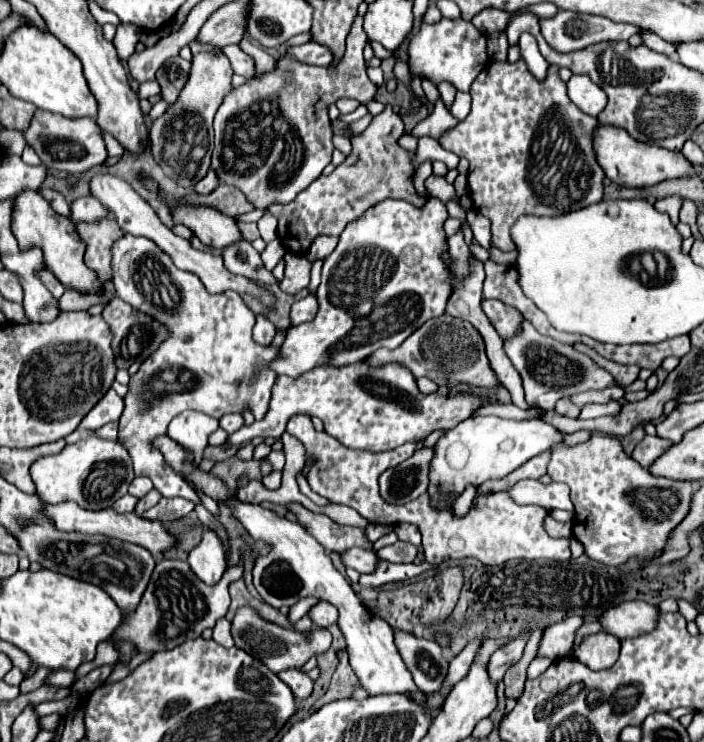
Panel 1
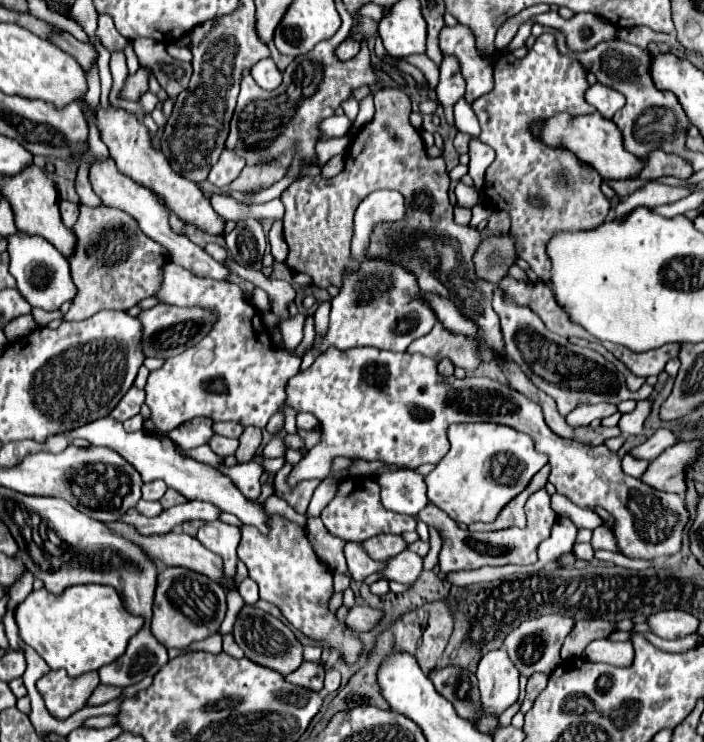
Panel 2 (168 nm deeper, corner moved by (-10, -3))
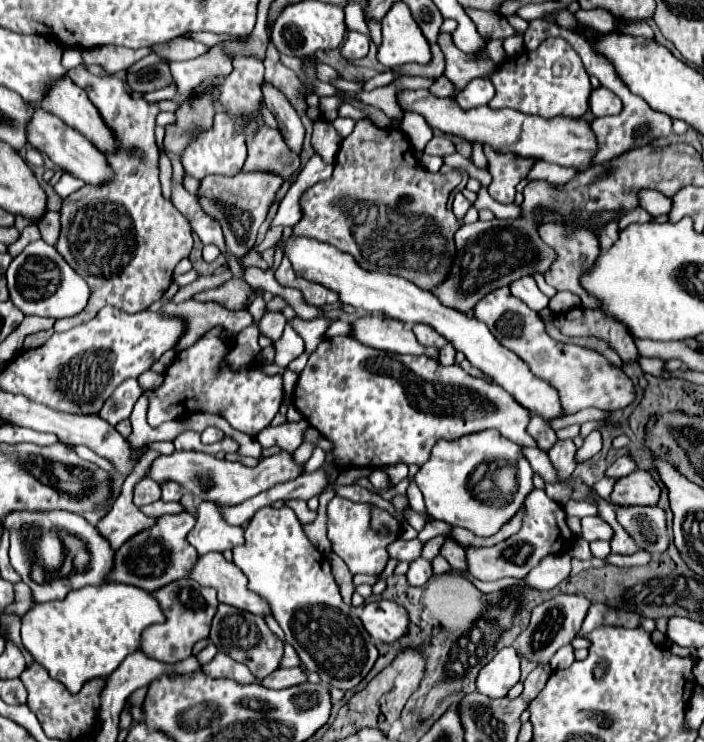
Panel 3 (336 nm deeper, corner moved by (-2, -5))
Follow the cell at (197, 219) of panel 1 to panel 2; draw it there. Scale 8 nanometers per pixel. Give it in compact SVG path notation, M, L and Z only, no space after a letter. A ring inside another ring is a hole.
M100 108L96 118L98 118L98 128L100 128L100 134L102 134L102 142L108 146L110 156L114 158L114 162L116 162L116 166L118 166L118 170L122 174L126 174L128 178L132 178L140 186L152 190L156 196L162 196L164 204L182 222L192 224L198 230L214 234L214 236L222 236L224 234L226 220L214 212L214 208L210 206L208 198L202 194L202 190L194 182L182 178L180 174L174 174L174 170L166 162L164 154L160 150L152 148L150 132L148 132L148 128L144 124L138 122L136 116L126 114L124 110L118 110L118 108L108 108L108 110Z

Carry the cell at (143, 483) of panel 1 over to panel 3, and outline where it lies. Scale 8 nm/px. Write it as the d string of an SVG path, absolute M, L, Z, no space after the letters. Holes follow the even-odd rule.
M142 478L136 488L134 488L134 504L136 506L144 506L150 502L156 502L160 498L160 484L150 480L150 478Z

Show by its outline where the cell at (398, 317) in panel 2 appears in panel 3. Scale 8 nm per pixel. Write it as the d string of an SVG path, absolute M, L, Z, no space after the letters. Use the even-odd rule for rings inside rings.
M382 314L366 316L356 320L354 334L362 344L370 344L376 350L384 352L398 352L398 354L416 354L416 356L428 356L432 360L438 360L438 348L422 346L414 332L398 320L392 320Z

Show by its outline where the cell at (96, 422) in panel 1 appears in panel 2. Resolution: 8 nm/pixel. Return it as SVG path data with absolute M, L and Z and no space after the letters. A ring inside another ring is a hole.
M132 386L126 392L126 396L118 402L118 406L110 412L110 416L114 420L118 420L118 422L124 422L124 420L128 420L128 418L132 418L132 416L136 416L140 412L142 402L144 402L144 390L138 390L138 388Z

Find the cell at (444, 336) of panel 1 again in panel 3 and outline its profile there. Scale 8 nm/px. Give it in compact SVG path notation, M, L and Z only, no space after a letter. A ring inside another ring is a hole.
M416 324L414 326L414 334L418 338L420 344L426 344L426 346L436 346L436 348L442 348L446 344L446 338L442 338L434 328L426 326L426 324Z

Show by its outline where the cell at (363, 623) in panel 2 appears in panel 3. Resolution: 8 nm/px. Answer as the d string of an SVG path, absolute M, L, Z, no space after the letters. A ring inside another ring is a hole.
M392 600L364 604L360 620L376 642L386 642L386 644L392 644L402 636L406 636L410 624L406 608L402 608Z

